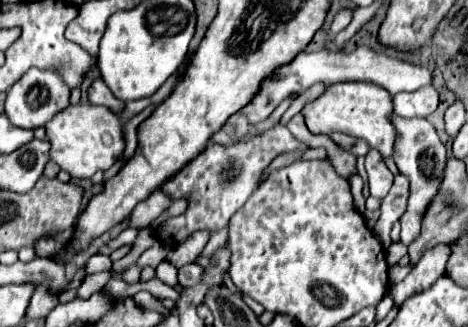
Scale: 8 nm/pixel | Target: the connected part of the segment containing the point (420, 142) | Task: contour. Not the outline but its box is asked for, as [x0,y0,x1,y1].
[392,114,446,246]

